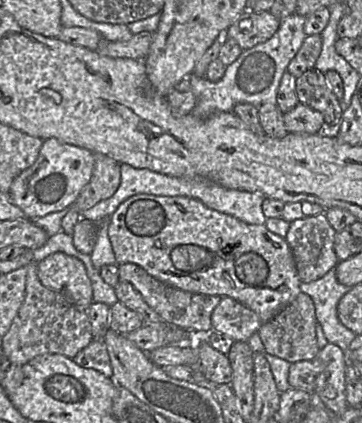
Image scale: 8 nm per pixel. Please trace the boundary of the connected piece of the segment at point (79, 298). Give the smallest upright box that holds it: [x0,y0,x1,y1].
[37,253,93,311]

